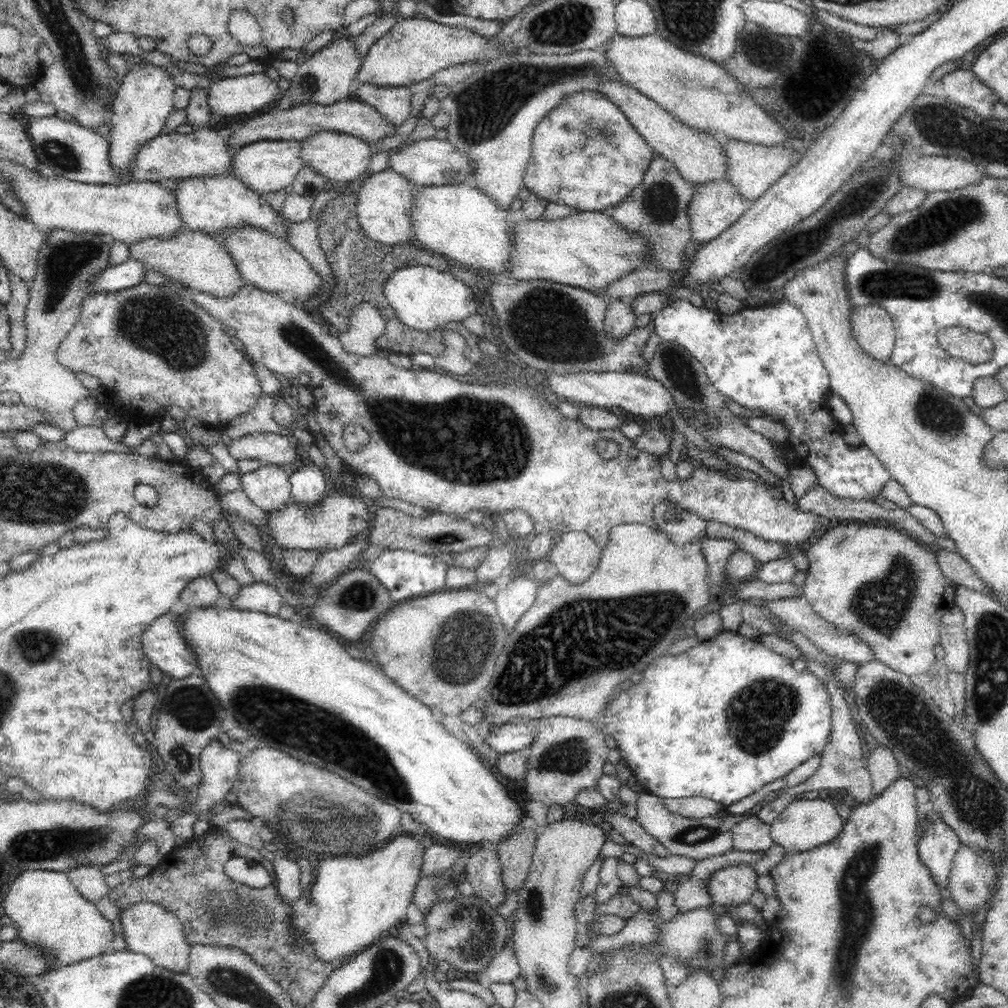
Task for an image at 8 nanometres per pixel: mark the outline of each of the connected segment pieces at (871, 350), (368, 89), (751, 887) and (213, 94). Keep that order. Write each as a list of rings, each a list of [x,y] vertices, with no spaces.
[[[866,306],[851,310],[850,323],[853,340],[862,350],[880,364],[891,362],[896,329],[886,310],[879,306]]]
[[[365,84],[356,85],[354,92],[360,97],[360,102],[374,107],[396,126],[400,126],[410,116],[413,98],[410,88],[386,88]]]
[[[747,864],[714,871],[705,880],[710,903],[735,910],[741,904],[751,902],[754,892],[758,892],[755,884],[757,877],[754,869]]]
[[[264,73],[226,78],[209,88],[208,105],[212,113],[228,116],[254,114],[269,109],[278,100],[277,81]]]

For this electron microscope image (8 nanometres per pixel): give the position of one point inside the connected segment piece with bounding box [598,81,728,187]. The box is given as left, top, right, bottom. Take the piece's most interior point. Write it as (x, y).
(700, 158)

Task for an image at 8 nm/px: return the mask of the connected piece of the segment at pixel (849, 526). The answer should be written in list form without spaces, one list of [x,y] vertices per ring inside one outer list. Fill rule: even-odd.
[[[849,522],[841,523],[839,526],[825,533],[814,545],[807,551],[808,566],[806,571],[806,579],[803,582],[802,595],[813,606],[814,612],[824,622],[831,624],[838,630],[845,630],[851,634],[857,642],[865,644],[872,653],[873,659],[881,662],[884,666],[903,674],[904,676],[914,676],[914,674],[929,673],[930,668],[935,662],[935,646],[940,643],[941,618],[944,611],[949,607],[944,602],[945,586],[952,585],[950,580],[941,570],[936,555],[925,546],[919,545],[916,540],[895,528],[884,528],[877,524],[862,525],[859,523]]]

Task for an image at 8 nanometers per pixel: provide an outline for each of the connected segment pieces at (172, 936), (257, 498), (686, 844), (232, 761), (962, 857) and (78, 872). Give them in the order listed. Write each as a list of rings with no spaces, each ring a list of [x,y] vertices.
[[[137,903],[119,910],[118,922],[122,929],[122,938],[126,942],[125,950],[151,958],[157,966],[179,974],[185,974],[189,968],[191,947],[187,942],[184,927],[180,919],[158,903]]]
[[[263,465],[257,472],[240,476],[241,488],[253,504],[268,513],[291,502],[291,482],[283,467]]]
[[[642,790],[637,793],[637,823],[652,837],[660,842],[674,856],[688,856],[701,861],[733,851],[732,827],[745,819],[753,817],[750,812],[734,814],[719,820],[715,816],[708,818],[682,818],[679,814],[668,812],[660,798]]]
[[[218,737],[205,745],[199,754],[204,787],[193,804],[193,813],[223,805],[224,795],[233,785],[232,780],[238,777],[240,762],[239,752],[224,746]]]
[[[961,844],[954,856],[947,885],[953,894],[952,899],[962,909],[956,917],[957,922],[966,911],[975,913],[981,908],[990,898],[989,892],[994,885],[993,864]]]
[[[79,864],[67,870],[68,880],[82,897],[94,905],[106,897],[109,888],[100,874],[100,866],[92,864]]]

